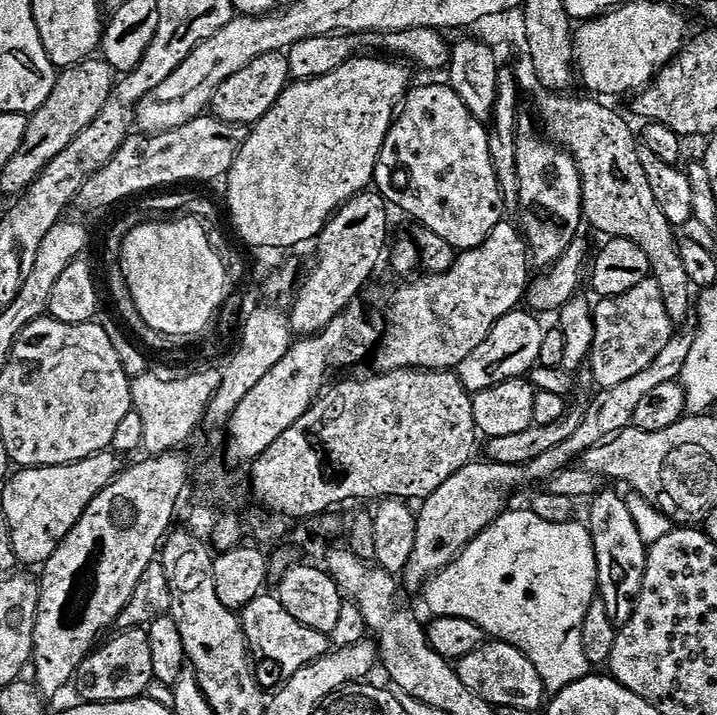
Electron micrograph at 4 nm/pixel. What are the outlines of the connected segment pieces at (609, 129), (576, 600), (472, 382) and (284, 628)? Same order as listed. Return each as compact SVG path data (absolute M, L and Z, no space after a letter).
M548 90L536 100L536 108L540 111L540 120L544 123L543 131L546 133L549 141L555 142L557 145L563 146L570 153L572 161L575 162L576 168L580 171L580 185L582 186L582 198L584 199L584 220L592 228L597 228L601 232L601 237L608 238L613 234L626 238L630 242L634 242L634 246L640 247L646 254L646 258L650 258L650 270L652 271L651 279L658 282L658 290L662 290L662 303L666 305L666 314L668 319L673 322L684 320L694 308L694 285L690 282L690 274L686 274L680 247L678 245L678 232L674 225L666 218L666 214L662 214L662 206L658 206L658 198L654 198L654 190L650 190L650 178L646 178L646 170L642 170L642 162L640 161L640 148L638 147L638 136L632 133L632 128L615 112L612 108L607 108L607 103L601 102L596 98L588 98L592 100L579 100L576 96L568 96L572 94L561 94L556 90Z
M505 510L488 528L482 530L480 534L474 537L460 551L460 555L455 560L448 563L440 572L435 573L422 589L422 595L424 595L424 600L428 603L428 608L432 611L431 615L433 617L457 616L458 618L466 618L470 622L474 622L486 634L491 634L497 640L505 641L514 645L515 648L520 648L522 654L526 654L526 658L530 658L530 662L534 662L545 689L552 694L561 692L563 688L578 682L583 676L589 675L590 672L586 650L582 650L582 622L586 618L586 610L590 603L588 592L595 593L598 588L596 582L596 555L592 545L592 536L589 534L587 527L583 523L576 523L542 522L542 518L538 518L531 510L524 510L524 512Z
M528 310L506 314L490 330L482 344L460 363L458 375L469 394L493 388L507 380L519 380L531 373L540 359L542 338L546 331L545 325L540 325L535 319L539 320Z
M261 594L254 598L239 613L240 624L244 628L244 637L248 643L248 651L253 657L261 656L272 664L277 664L284 674L302 670L307 664L312 664L318 658L327 656L330 651L329 633L310 630L310 626L302 626L290 615L290 610L282 606L279 595Z

